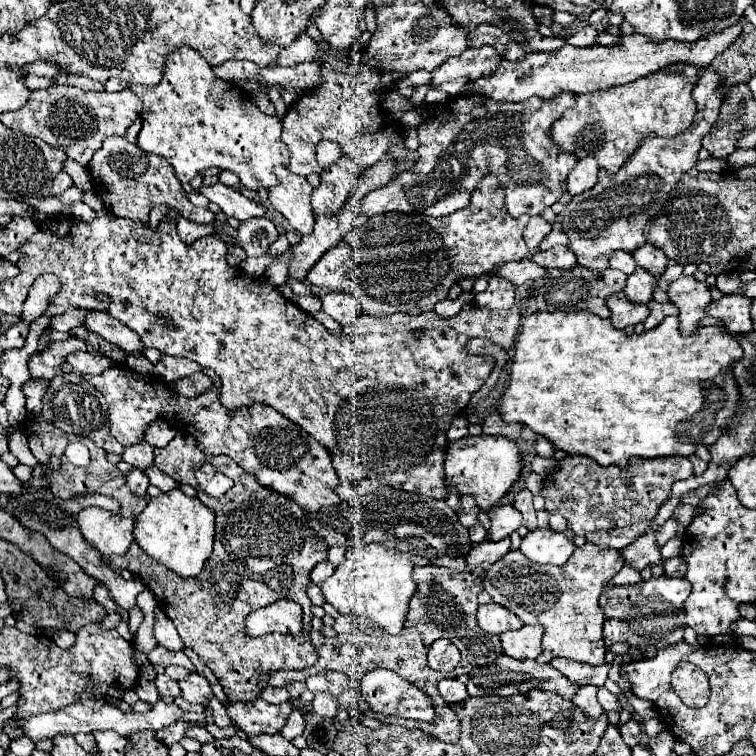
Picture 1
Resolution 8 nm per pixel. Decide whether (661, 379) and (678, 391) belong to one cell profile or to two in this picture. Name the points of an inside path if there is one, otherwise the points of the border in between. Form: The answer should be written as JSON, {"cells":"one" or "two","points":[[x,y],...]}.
{"cells":"one","points":[[673,384]]}

